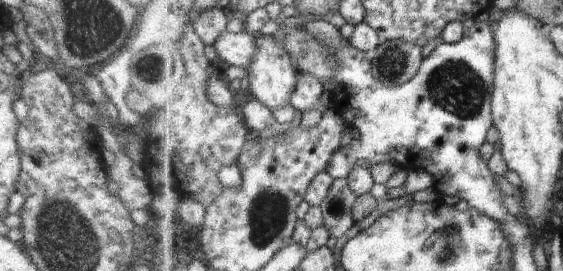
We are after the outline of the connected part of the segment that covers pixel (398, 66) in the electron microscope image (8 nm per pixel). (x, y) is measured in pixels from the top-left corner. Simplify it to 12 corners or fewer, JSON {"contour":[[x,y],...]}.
{"contour":[[384,40],[373,73],[386,85],[412,81],[424,48]]}

